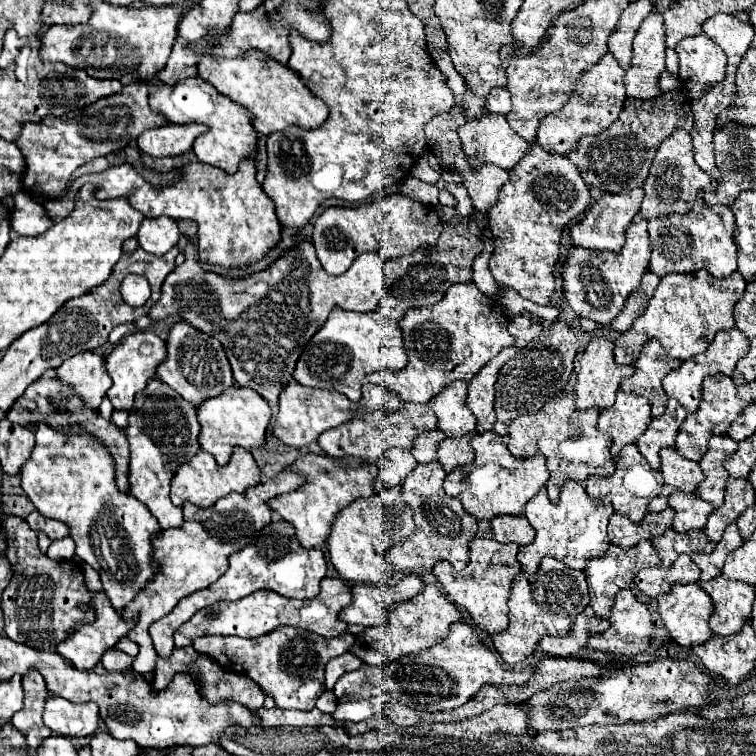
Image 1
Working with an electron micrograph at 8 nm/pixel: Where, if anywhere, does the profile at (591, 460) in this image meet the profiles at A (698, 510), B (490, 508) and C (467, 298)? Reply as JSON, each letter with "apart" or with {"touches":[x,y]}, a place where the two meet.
{"A":"apart","B":{"touches":[530,456]},"C":"apart"}

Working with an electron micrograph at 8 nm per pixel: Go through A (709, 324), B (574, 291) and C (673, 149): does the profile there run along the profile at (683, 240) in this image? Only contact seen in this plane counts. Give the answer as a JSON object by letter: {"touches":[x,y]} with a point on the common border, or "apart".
{"A":{"touches":[698,269]},"B":{"touches":[649,244]},"C":{"touches":[672,213]}}

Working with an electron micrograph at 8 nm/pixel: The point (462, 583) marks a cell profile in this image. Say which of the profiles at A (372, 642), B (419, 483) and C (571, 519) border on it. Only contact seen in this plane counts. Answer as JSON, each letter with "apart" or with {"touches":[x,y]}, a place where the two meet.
{"A":{"touches":[447,598]},"B":{"touches":[451,564]},"C":{"touches":[518,559]}}

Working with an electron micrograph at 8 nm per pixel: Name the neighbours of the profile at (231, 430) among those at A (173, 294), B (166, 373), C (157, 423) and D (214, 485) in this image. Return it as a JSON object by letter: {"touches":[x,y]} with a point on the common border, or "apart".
{"A":{"touches":[252,389]},"B":{"touches":[214,396]},"C":{"touches":[199,429]},"D":{"touches":[230,455]}}

